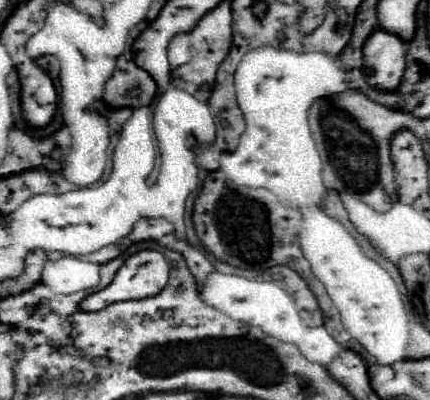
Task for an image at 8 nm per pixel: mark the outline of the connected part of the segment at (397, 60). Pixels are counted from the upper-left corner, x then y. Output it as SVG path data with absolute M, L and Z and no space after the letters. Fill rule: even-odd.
M375 28L363 44L363 74L379 90L395 90L405 72L407 40Z

